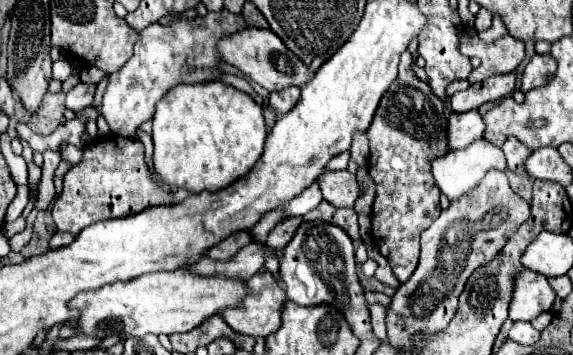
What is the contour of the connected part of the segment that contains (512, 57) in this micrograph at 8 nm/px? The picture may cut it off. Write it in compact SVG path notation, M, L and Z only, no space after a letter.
M468 28L460 38L460 52L470 58L478 56L482 60L482 64L468 76L468 82L476 84L496 74L514 72L516 66L524 60L524 42L514 36L504 36L492 44L486 44L472 28Z

